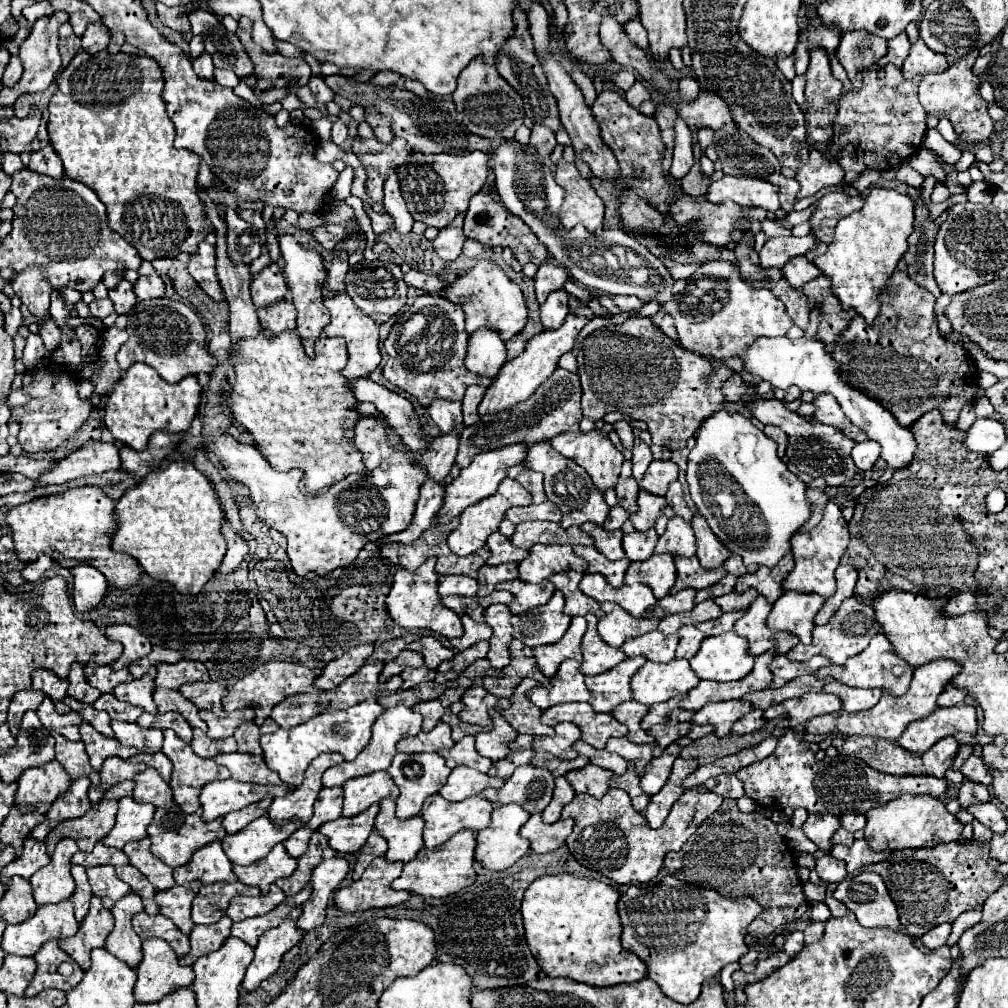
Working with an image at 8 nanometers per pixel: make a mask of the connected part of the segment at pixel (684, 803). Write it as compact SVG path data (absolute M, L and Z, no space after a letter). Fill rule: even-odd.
M611 788L603 798L593 798L589 794L575 794L575 798L563 808L561 818L573 818L575 828L567 838L571 854L587 868L613 878L617 884L637 884L653 880L669 850L679 850L687 838L703 824L723 802L723 796L717 796L709 790L689 788L673 804L667 820L661 828L653 830L647 824L647 818L631 808L627 792L621 788Z

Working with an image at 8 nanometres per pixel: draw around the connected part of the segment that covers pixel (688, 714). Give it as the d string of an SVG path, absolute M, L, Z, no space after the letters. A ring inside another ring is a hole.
M683 696L671 698L671 700L663 702L663 704L653 704L653 706L649 708L649 714L643 718L643 728L649 730L649 728L655 726L655 724L677 724L677 722L689 722L689 720L693 718L695 712L679 708L681 698L683 698Z

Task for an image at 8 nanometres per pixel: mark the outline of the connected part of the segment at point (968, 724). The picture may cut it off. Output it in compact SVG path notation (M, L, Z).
M959 704L951 708L937 708L931 716L919 722L911 722L897 742L909 752L921 754L941 738L951 736L953 732L967 732L967 734L977 732L977 716L973 706Z

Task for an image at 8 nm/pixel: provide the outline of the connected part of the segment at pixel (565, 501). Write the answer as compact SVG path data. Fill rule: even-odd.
M539 442L539 444L531 446L525 462L533 470L543 472L543 476L545 476L543 486L545 486L547 500L557 504L559 510L563 512L563 520L561 520L563 528L569 528L571 524L583 524L583 522L595 522L595 524L605 522L609 506L607 506L605 498L601 496L601 492L595 488L591 476L579 464L575 464L563 456L557 456L557 452L547 442Z

